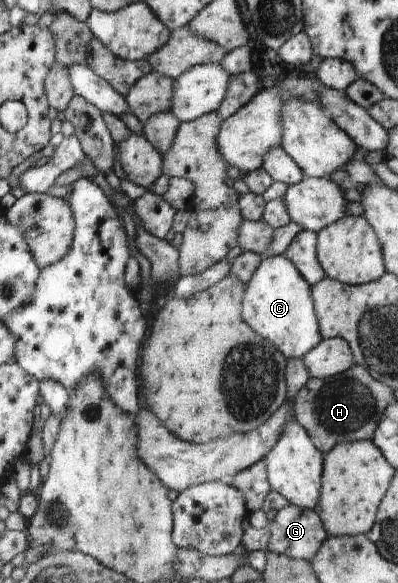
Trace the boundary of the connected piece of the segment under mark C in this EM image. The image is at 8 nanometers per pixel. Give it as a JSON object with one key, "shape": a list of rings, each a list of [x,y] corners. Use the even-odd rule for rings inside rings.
{"shape":[[[284,254],[264,257],[250,281],[245,284],[245,290],[246,303],[241,303],[241,307],[246,307],[245,322],[275,344],[287,359],[303,358],[323,340],[320,339],[318,321],[312,307],[310,285],[297,270],[293,260]]]}

